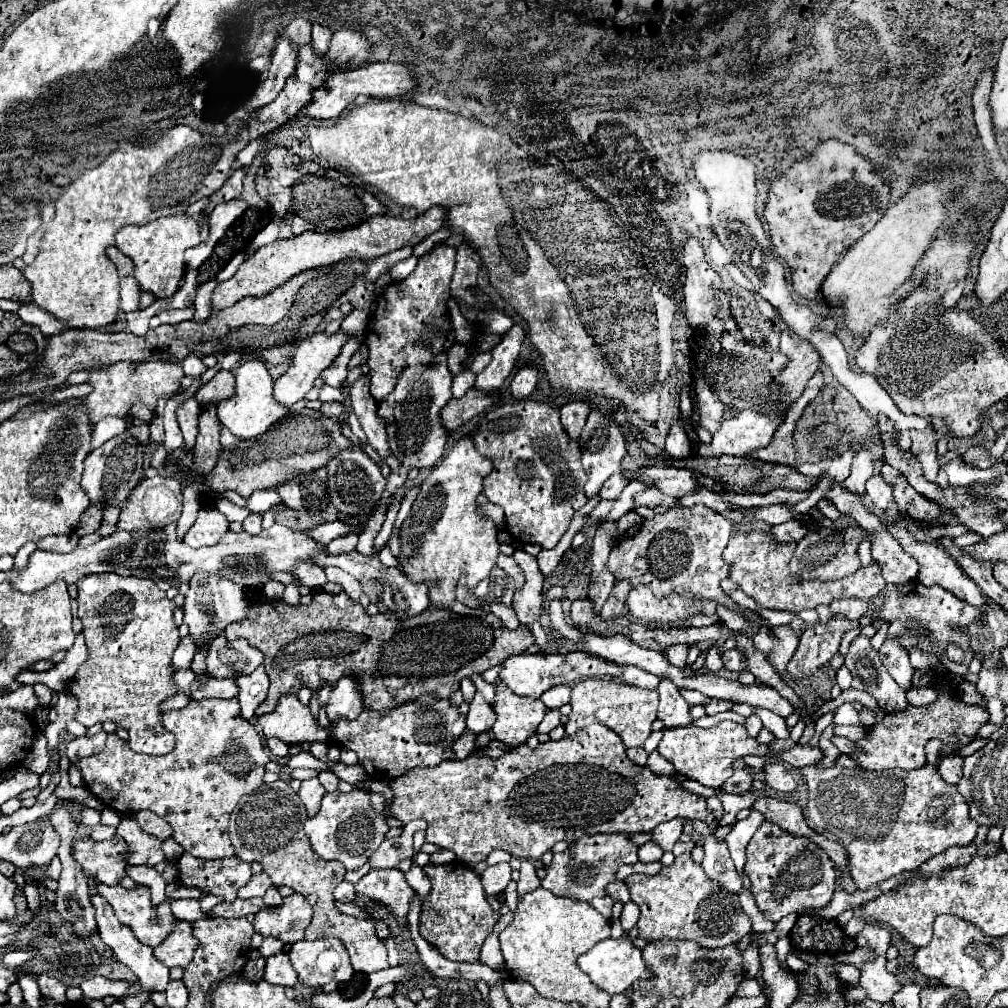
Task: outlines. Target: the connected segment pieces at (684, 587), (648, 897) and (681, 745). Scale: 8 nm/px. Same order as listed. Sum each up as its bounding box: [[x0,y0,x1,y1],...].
[[607,507,737,610],[625,853,751,949],[657,721,767,787]]

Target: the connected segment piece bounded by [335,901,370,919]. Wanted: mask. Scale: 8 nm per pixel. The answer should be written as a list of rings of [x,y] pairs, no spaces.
[[[336,901],[335,905],[339,909],[339,911],[347,915],[351,915],[351,916],[361,918],[361,919],[370,918],[370,916],[364,911],[363,908],[353,903],[341,903],[341,902]]]

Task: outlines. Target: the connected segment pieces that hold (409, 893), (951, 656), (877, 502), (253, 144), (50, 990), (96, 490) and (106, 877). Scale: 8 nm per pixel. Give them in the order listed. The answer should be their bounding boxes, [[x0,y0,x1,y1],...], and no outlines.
[[355,869,415,925],[947,645,973,665],[867,475,893,509],[237,140,259,166],[37,974,67,1004],[81,433,143,509],[73,835,129,885]]

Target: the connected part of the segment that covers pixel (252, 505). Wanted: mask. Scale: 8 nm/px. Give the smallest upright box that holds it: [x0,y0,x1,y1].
[245,489,283,513]

